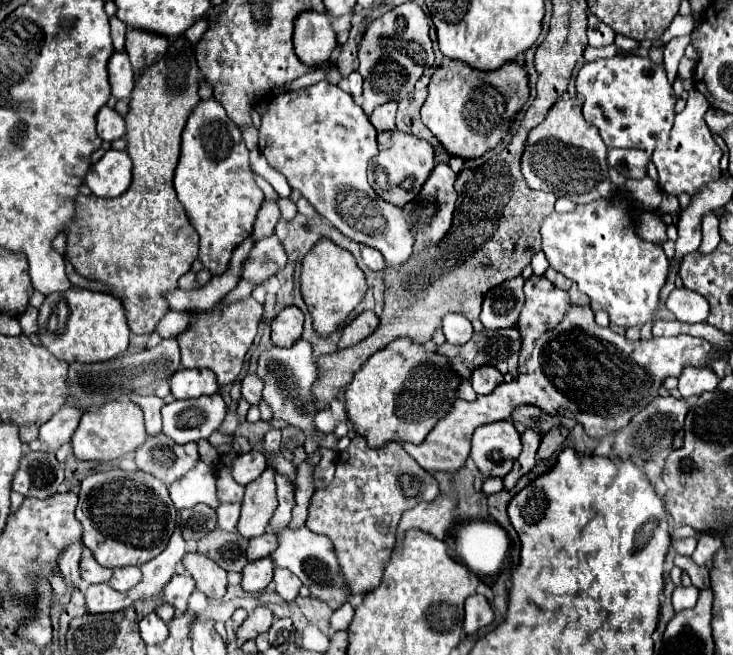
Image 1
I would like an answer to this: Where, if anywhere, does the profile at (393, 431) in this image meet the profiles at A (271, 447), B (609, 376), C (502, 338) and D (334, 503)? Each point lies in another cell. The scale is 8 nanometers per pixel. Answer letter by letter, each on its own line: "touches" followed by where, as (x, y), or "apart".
A: apart
B: touches (433, 426)
C: touches (450, 364)
D: touches (377, 447)

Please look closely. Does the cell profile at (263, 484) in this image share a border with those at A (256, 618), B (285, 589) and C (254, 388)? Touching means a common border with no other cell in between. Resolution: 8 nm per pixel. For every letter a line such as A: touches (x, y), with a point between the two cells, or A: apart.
A: apart
B: apart
C: apart

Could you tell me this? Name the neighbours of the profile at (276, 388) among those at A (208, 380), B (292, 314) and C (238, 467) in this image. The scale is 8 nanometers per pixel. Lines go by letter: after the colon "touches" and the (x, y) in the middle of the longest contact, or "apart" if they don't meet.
A: apart
B: touches (287, 346)
C: apart

